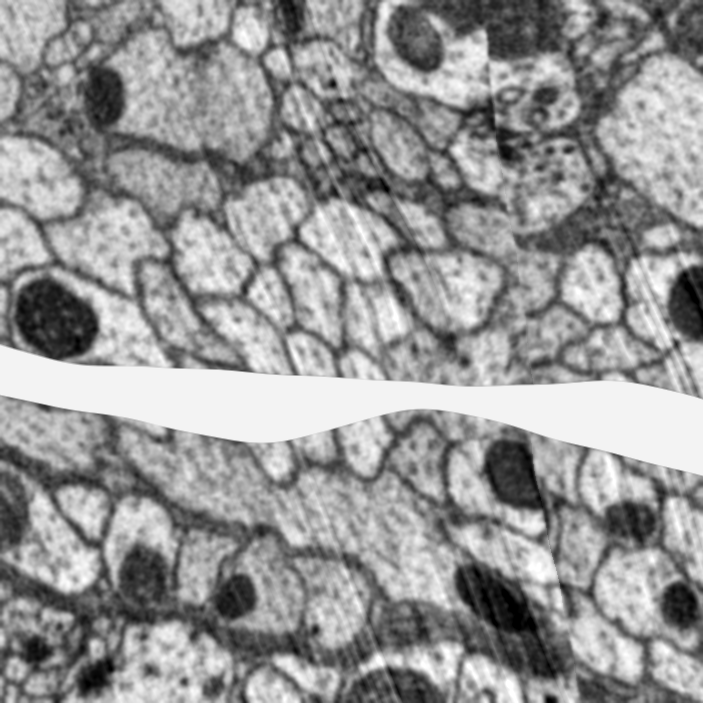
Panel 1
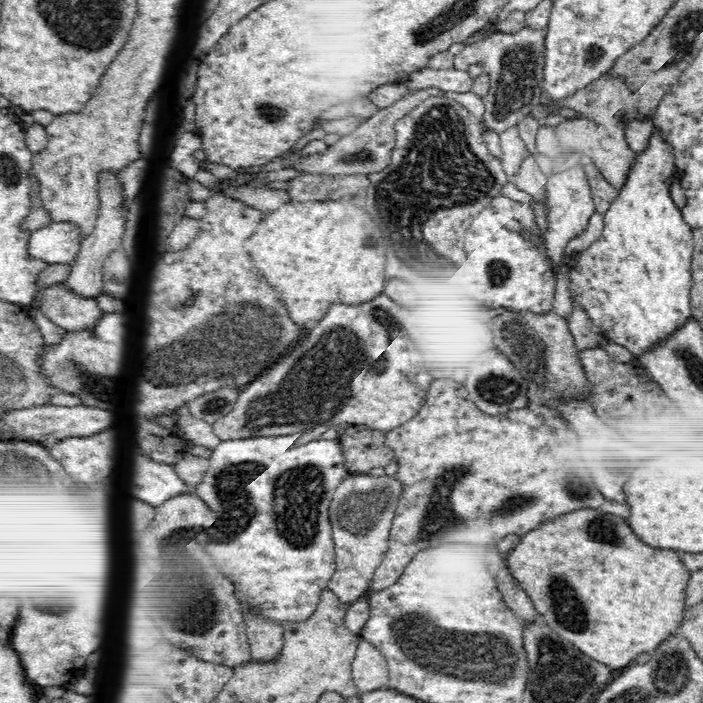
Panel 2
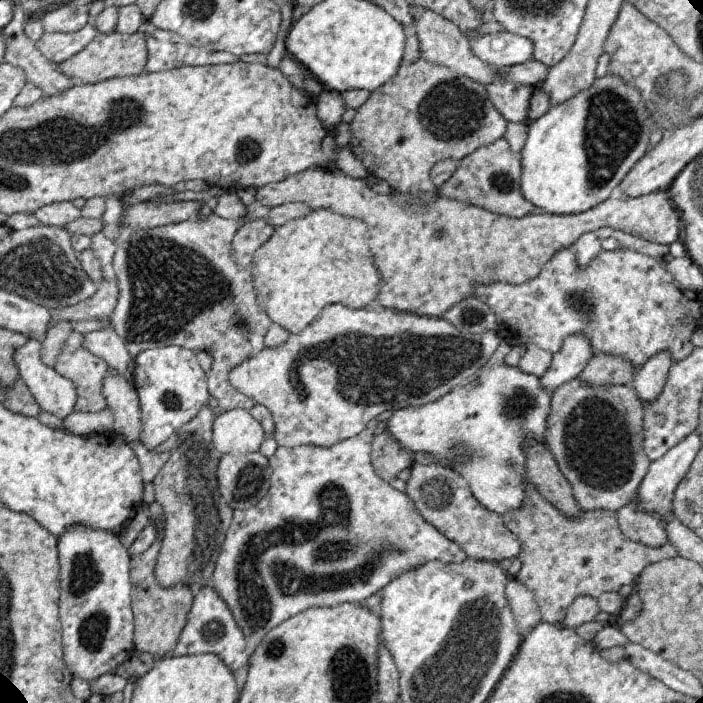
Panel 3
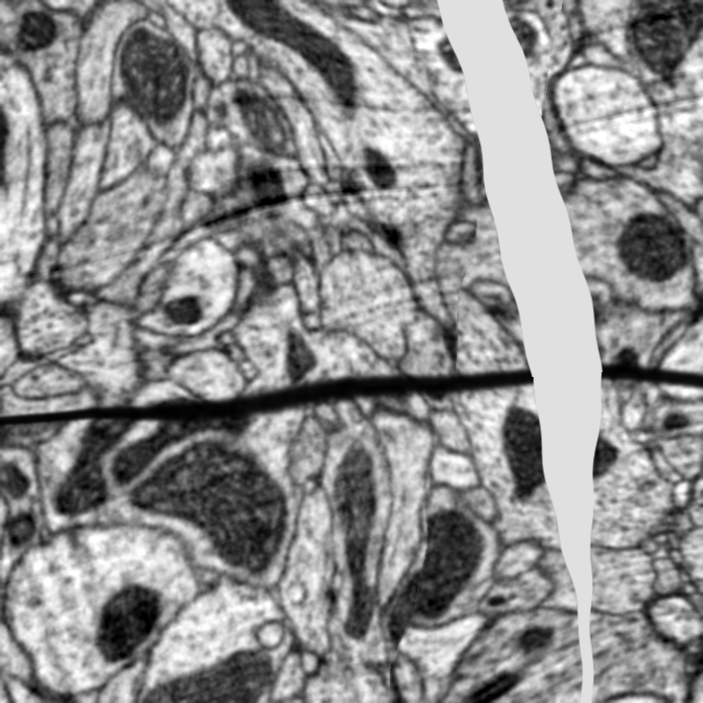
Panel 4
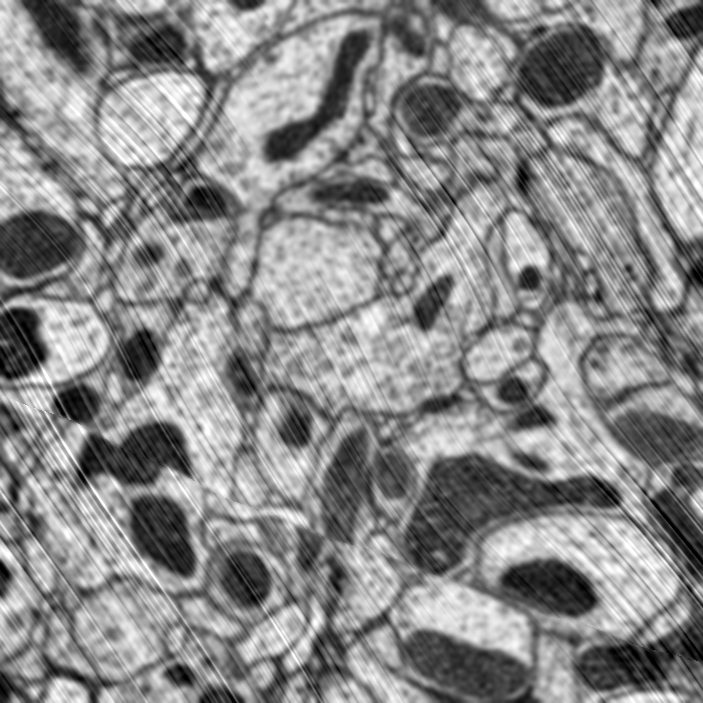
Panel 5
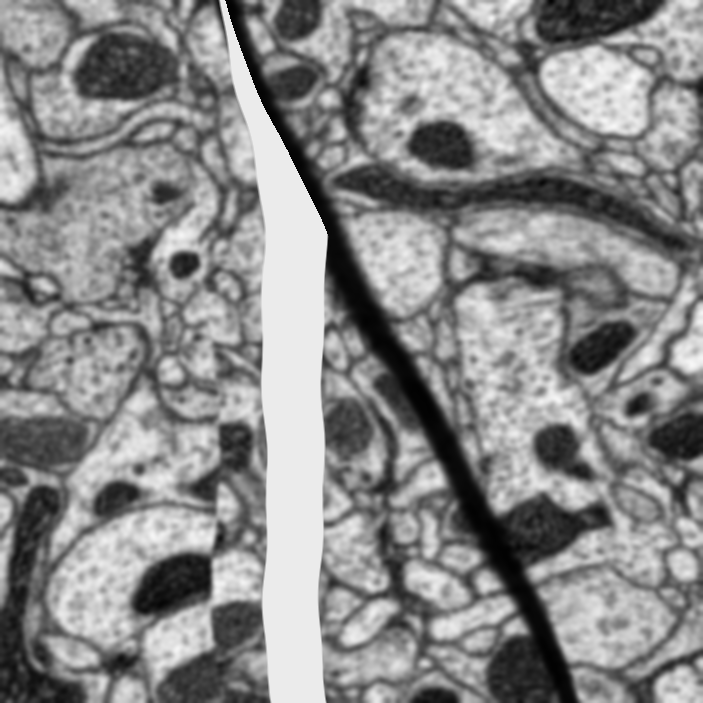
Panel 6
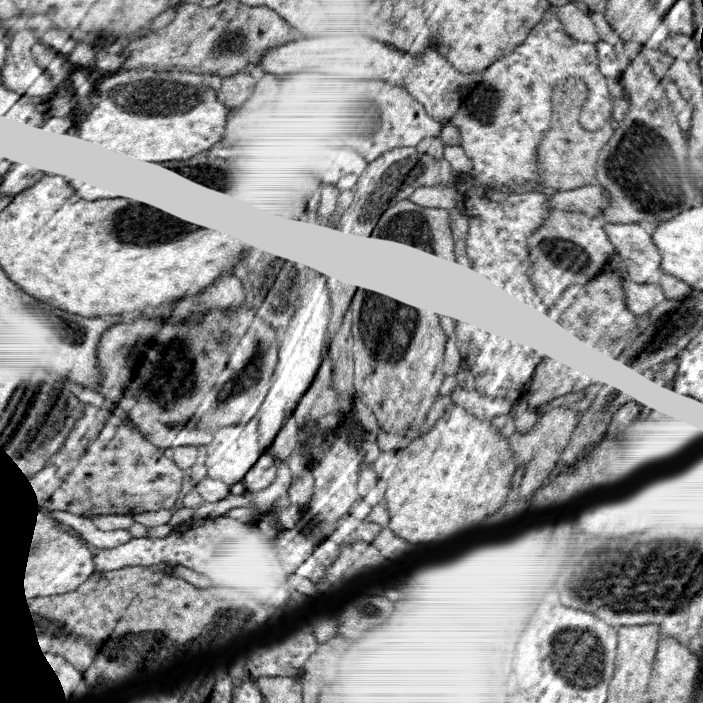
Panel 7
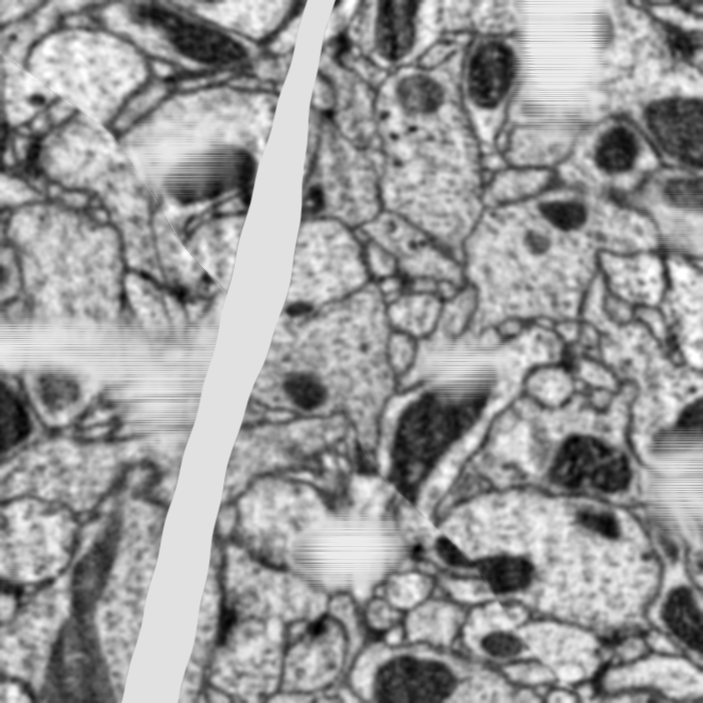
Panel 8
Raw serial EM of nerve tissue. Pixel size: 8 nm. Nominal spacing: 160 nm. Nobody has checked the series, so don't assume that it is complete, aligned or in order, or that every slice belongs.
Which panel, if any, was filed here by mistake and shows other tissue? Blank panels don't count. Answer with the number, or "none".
1

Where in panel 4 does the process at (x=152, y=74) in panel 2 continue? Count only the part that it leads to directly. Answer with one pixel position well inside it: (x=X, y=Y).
(x=604, y=4)

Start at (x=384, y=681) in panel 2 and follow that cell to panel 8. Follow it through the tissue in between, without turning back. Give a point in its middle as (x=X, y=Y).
(x=438, y=622)

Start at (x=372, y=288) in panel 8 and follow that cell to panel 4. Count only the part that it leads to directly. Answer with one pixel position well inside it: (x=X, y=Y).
(x=407, y=446)

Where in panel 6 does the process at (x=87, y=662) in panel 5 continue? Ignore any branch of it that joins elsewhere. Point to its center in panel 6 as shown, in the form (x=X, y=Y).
(x=695, y=633)

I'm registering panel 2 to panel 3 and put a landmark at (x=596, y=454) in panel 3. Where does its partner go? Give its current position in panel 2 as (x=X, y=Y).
(x=197, y=598)

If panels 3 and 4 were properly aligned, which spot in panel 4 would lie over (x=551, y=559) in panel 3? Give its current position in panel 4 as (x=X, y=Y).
(x=333, y=674)

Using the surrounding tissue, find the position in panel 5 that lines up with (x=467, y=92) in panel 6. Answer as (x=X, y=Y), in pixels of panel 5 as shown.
(x=264, y=98)

